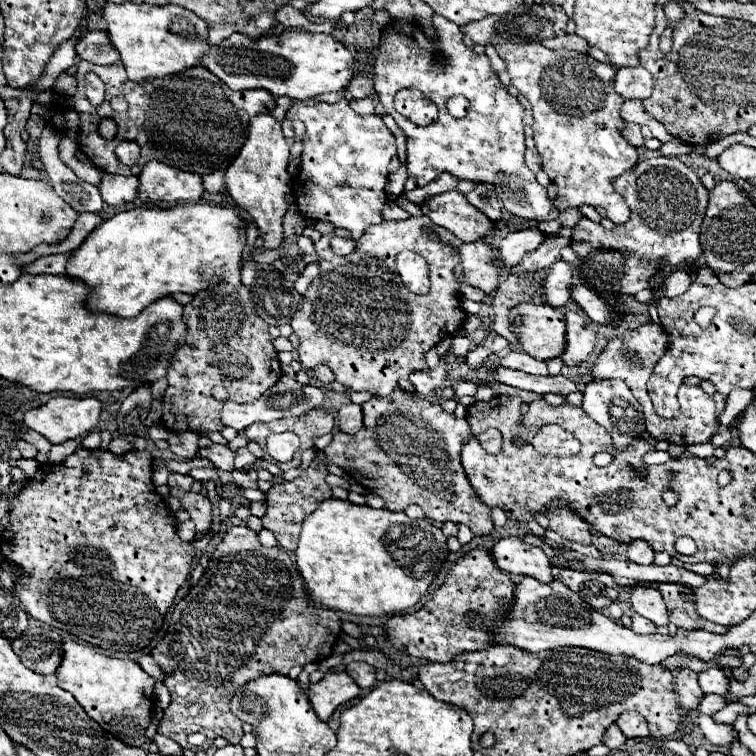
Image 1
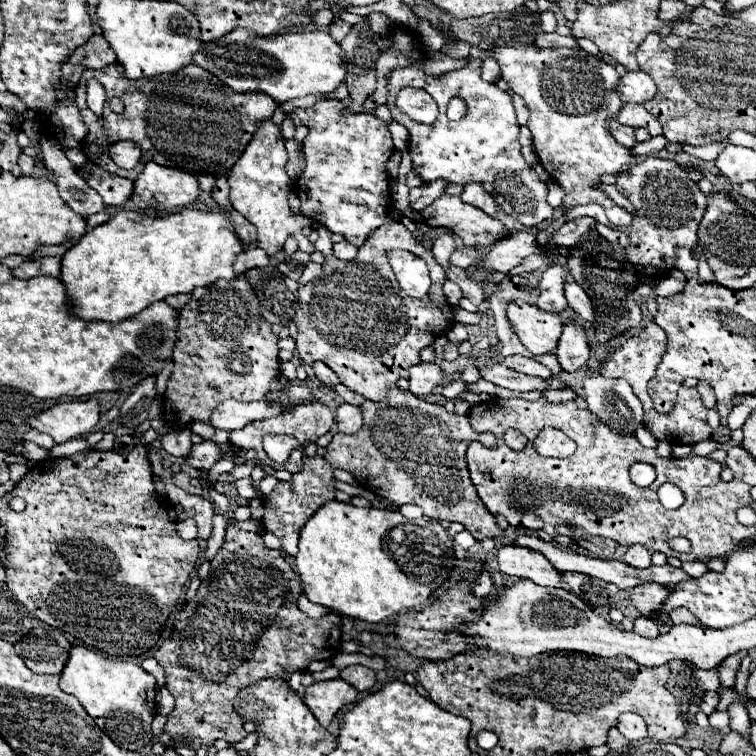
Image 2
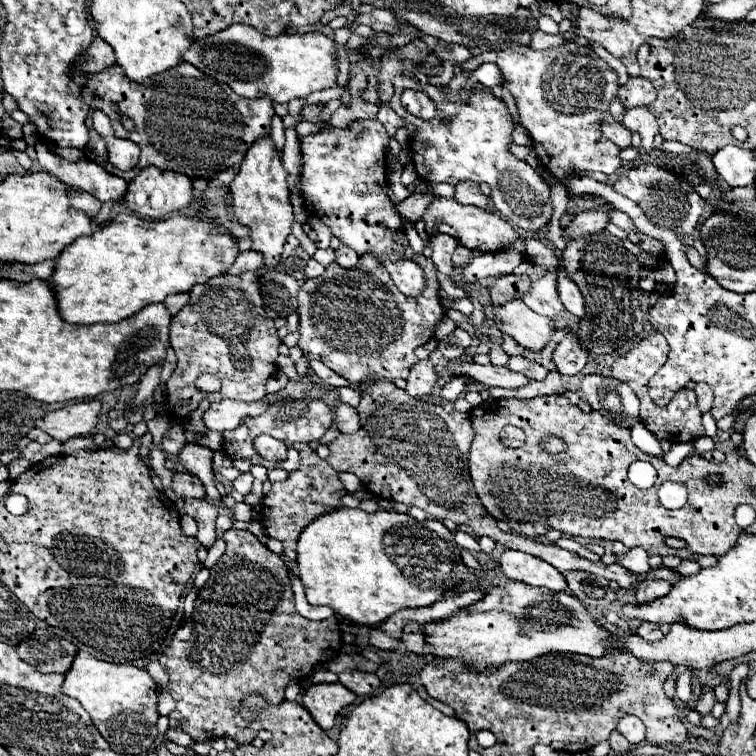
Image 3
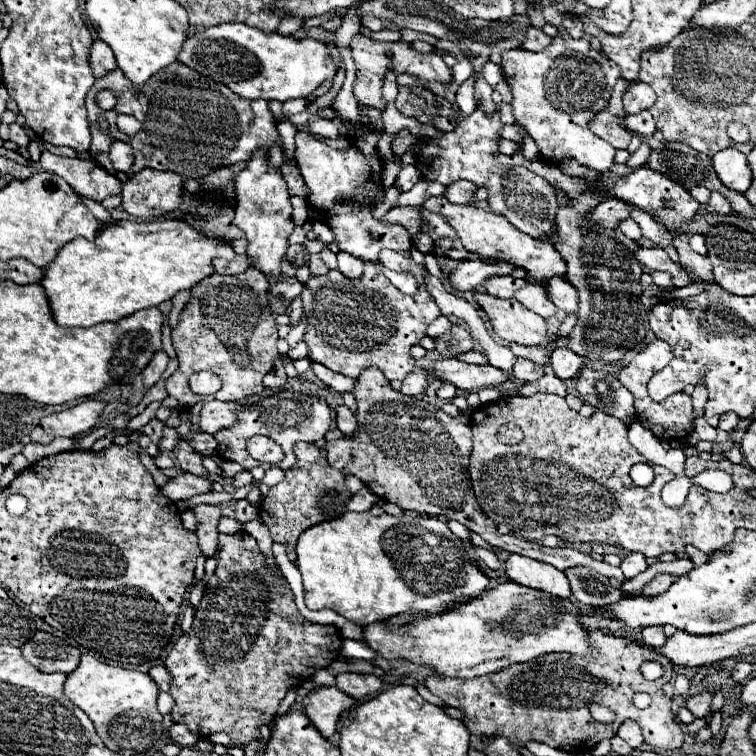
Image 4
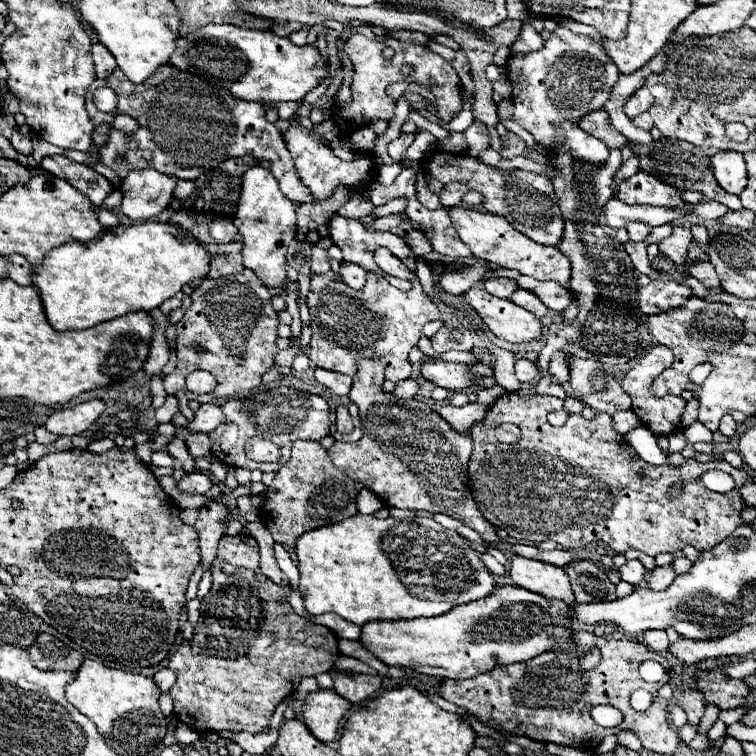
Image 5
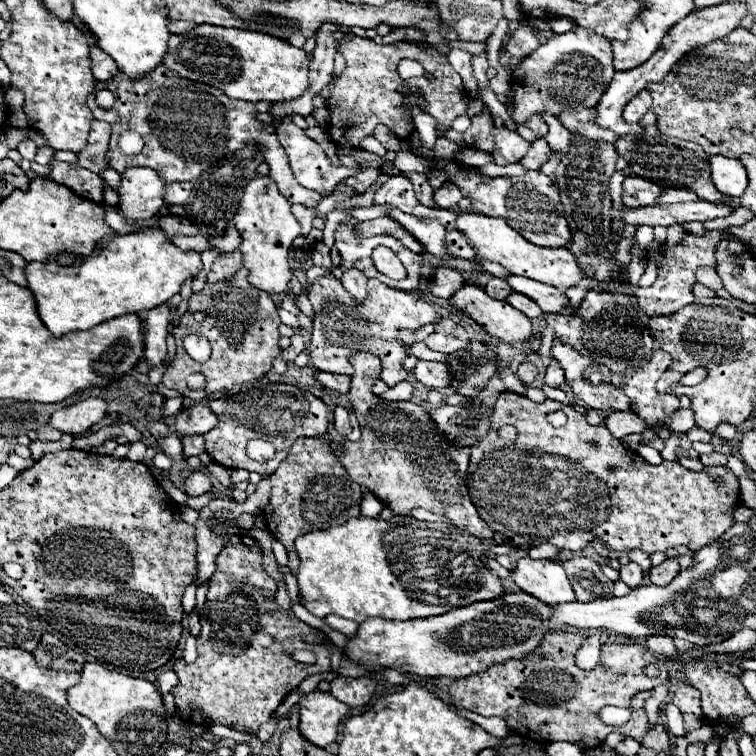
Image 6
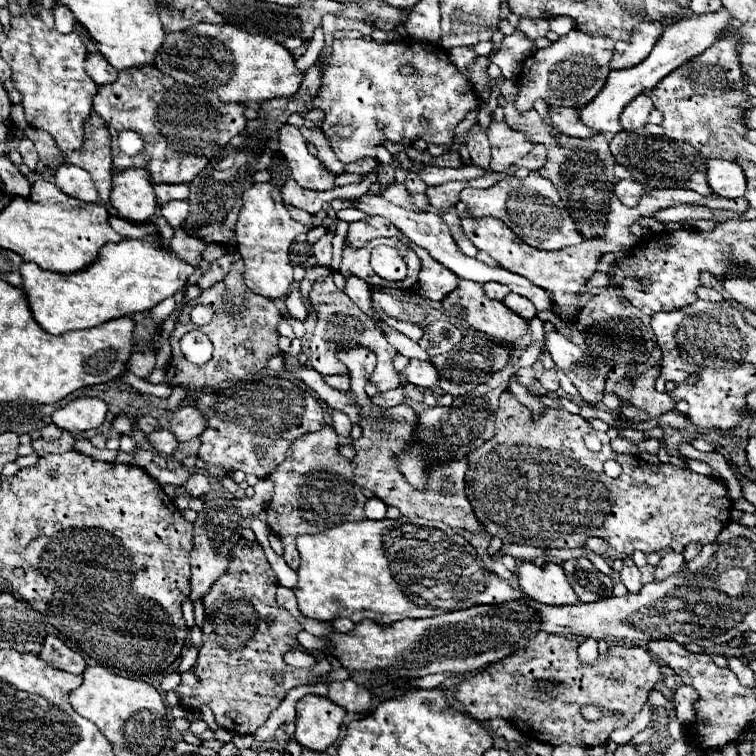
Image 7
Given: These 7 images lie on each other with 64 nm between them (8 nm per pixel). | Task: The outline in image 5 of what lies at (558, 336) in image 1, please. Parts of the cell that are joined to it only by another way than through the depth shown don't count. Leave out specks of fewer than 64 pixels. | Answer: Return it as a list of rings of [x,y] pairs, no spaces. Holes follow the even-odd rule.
[[[470,288],[464,298],[480,314],[490,332],[502,340],[528,344],[544,334],[544,326],[538,316],[532,316],[526,308],[518,308],[518,304],[512,304],[510,300],[494,298],[484,288]]]

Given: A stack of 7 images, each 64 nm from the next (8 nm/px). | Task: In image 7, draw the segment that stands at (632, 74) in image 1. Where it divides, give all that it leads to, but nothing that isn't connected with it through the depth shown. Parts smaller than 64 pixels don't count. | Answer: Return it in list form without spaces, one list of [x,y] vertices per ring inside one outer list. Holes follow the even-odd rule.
[[[646,94],[636,96],[620,114],[620,122],[624,124],[624,130],[638,130],[640,126],[644,126],[650,110],[652,110],[652,100]]]

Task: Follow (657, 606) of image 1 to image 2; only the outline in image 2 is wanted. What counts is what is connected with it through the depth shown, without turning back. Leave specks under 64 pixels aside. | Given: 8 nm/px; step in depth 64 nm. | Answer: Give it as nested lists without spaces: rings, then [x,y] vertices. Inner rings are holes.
[[[654,582],[632,588],[632,596],[630,596],[636,610],[650,620],[652,620],[652,616],[648,616],[648,612],[656,612],[656,608],[660,608],[660,604],[664,604],[666,598],[668,598],[668,588],[654,584]]]

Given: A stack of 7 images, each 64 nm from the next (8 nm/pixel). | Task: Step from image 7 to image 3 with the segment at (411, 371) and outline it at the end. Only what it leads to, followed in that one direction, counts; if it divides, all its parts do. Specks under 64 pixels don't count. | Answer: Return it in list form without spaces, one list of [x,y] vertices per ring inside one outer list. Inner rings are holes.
[[[448,364],[448,370],[456,376],[472,376],[474,384],[482,386],[500,386],[500,388],[524,388],[534,380],[528,380],[516,372],[512,372],[506,366],[480,366],[480,364]]]

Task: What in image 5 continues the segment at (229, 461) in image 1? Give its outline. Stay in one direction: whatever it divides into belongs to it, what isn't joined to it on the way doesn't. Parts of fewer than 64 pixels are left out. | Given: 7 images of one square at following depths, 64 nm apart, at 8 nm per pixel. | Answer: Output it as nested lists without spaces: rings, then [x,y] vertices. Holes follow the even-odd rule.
[[[176,436],[170,444],[168,444],[168,452],[182,464],[182,468],[184,468],[184,472],[192,473],[194,470],[198,470],[196,468],[196,462],[194,462],[194,458],[190,456],[190,452],[188,452],[188,446],[186,446],[186,442],[180,438],[180,436]]]

